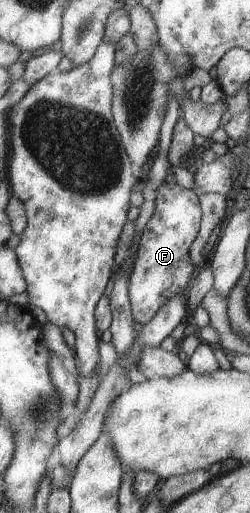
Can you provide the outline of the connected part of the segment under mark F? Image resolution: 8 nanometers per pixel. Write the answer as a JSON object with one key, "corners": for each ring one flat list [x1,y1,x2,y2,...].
{"corners":[[164,182,157,188,155,210,143,229,129,276,128,291,134,321,147,324,172,297,184,291,196,273,189,258,191,243,201,228,203,211,199,195,176,182]]}

